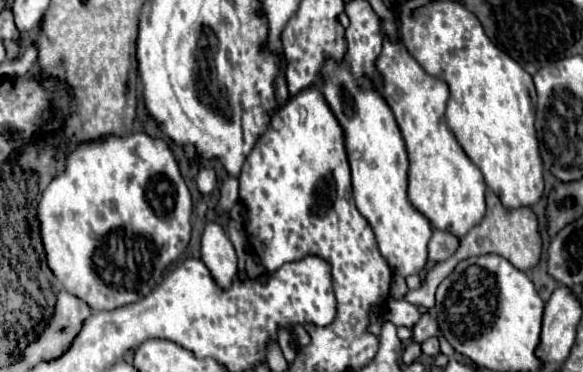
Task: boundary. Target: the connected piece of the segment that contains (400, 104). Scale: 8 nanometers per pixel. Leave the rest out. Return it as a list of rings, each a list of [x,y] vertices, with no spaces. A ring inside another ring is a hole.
[[[383,33],[383,49],[375,61],[381,75],[383,99],[391,107],[409,153],[409,201],[435,229],[463,237],[479,225],[485,215],[485,179],[471,163],[455,135],[445,123],[449,87],[443,79],[429,75],[405,49],[403,41],[391,41]]]

